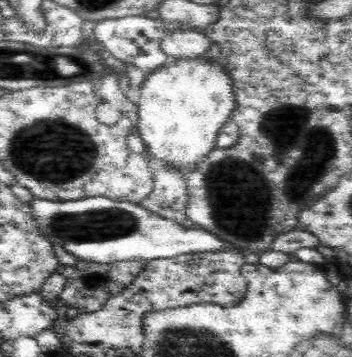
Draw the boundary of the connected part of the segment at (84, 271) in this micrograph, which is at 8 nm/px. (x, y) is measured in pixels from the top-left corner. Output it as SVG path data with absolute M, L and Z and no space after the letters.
M84 260L75 266L60 265L56 272L66 278L66 285L58 300L62 300L67 307L78 308L82 314L100 310L108 299L127 290L146 264L146 260L123 260L111 264L88 263Z

